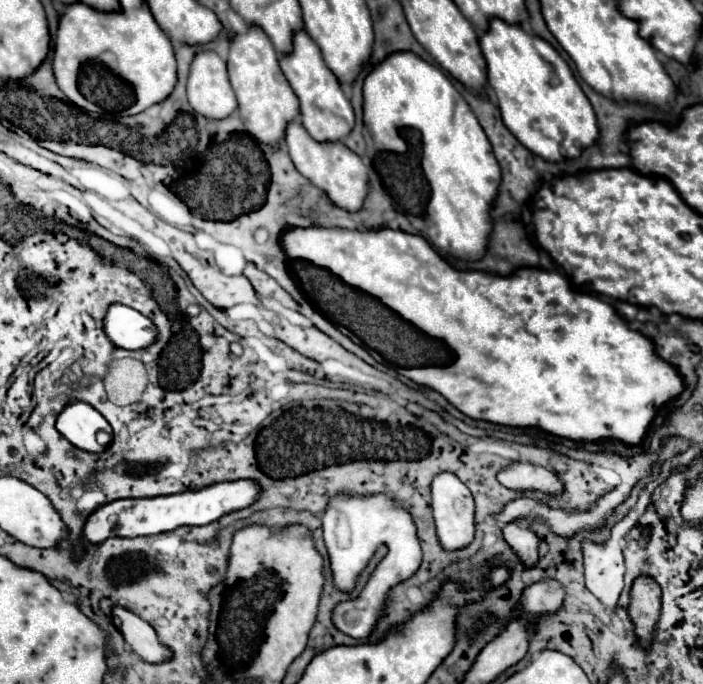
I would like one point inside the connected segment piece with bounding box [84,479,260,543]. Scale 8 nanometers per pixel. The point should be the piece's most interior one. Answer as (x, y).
(126, 517)

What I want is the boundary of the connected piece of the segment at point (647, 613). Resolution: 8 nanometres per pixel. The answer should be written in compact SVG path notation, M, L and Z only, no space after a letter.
M638 577L630 591L630 619L642 643L650 643L660 619L660 587L650 577Z

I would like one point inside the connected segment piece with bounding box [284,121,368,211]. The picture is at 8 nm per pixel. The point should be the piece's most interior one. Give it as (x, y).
(333, 168)

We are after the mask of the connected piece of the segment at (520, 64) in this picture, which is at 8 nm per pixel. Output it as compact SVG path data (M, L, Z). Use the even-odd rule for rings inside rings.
M492 19L490 29L480 37L488 63L488 85L498 97L504 125L534 155L558 163L578 159L598 139L596 113L580 89L570 65L544 39L528 35L520 25Z

